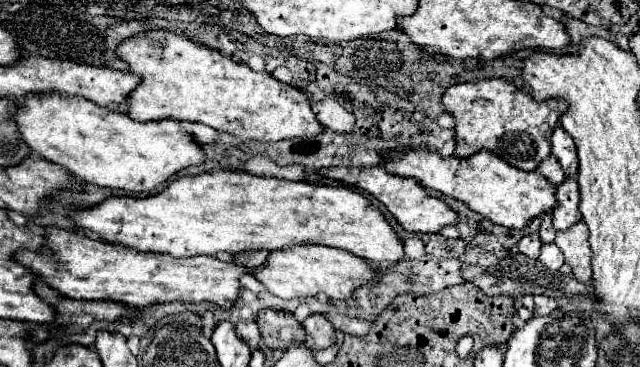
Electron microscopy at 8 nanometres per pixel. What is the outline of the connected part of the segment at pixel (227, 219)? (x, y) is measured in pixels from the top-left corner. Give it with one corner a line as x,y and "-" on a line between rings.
213,171
193,177
175,179
163,193
145,199
133,197
109,197
93,209
81,209
73,213
73,219
85,231
91,231
105,241
135,247
137,251
167,253
173,257
193,255
217,255
217,253
243,253
243,251
285,251
293,245
329,245
345,249
361,259
375,261
377,265
391,265
403,259
403,243
391,229
385,215
357,189
345,185
315,185
293,183
277,177
257,177
247,171

